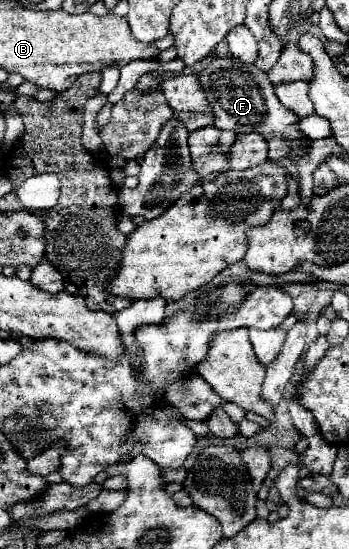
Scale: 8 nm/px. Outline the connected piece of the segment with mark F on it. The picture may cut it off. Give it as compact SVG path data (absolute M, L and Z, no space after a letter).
M213 58L205 70L199 72L199 84L207 94L209 104L215 108L215 126L223 130L237 130L247 134L251 130L263 134L269 144L269 160L301 160L309 154L309 138L299 130L299 118L287 110L273 92L273 84L263 70L255 64L239 62L237 58Z

